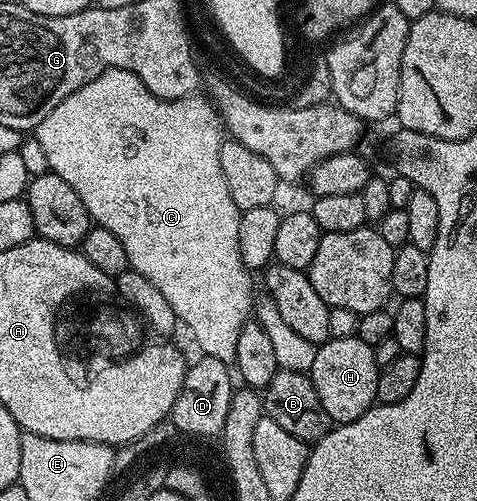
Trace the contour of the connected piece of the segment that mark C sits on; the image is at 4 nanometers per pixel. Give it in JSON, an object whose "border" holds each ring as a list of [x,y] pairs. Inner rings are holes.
{"border":[[[108,68],[91,82],[79,86],[75,94],[67,94],[43,118],[35,130],[35,139],[43,146],[43,154],[47,154],[49,171],[59,174],[79,194],[96,227],[111,230],[123,242],[129,268],[143,274],[163,293],[178,321],[193,331],[200,351],[232,365],[239,330],[243,330],[255,308],[253,280],[239,254],[242,211],[231,199],[223,166],[219,166],[223,125],[216,108],[202,96],[164,100],[151,94],[134,72]]]}

